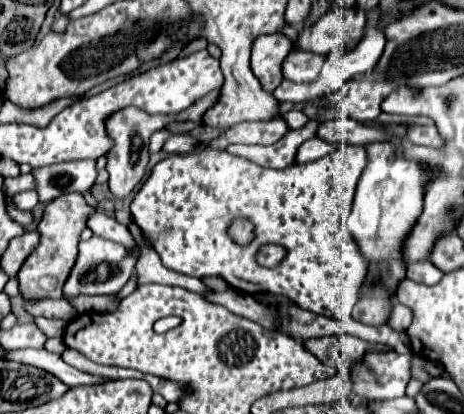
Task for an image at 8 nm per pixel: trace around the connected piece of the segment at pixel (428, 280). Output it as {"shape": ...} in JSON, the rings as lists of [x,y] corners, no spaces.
{"shape":[[[425,261],[425,263],[413,263],[413,267],[409,267],[409,271],[407,271],[407,277],[413,279],[413,281],[417,281],[417,283],[435,285],[443,277],[443,273],[435,265],[431,265],[429,261]]]}

